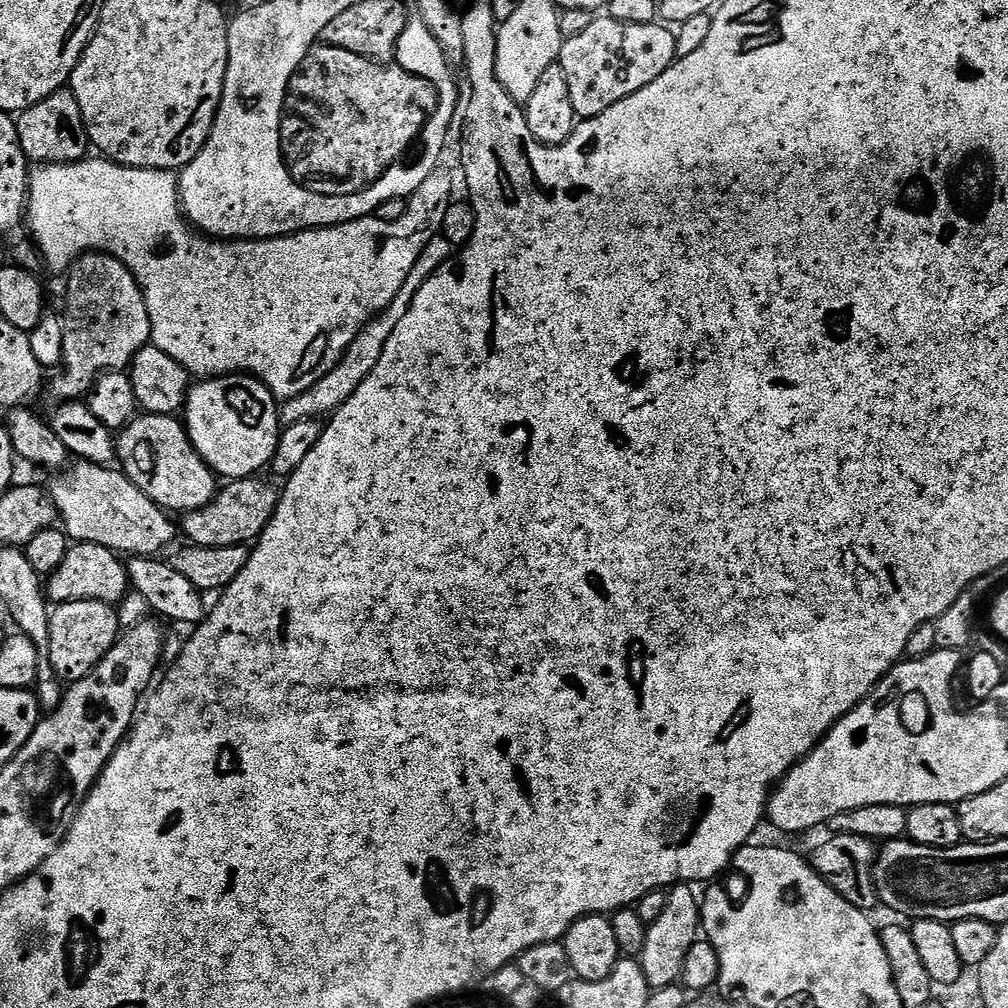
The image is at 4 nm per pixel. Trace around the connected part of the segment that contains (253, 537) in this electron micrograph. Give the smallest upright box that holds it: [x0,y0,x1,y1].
[178,478,281,548]

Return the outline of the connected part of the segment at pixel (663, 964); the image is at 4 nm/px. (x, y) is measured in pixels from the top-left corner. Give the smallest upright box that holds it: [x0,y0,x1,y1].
[638,884,701,990]

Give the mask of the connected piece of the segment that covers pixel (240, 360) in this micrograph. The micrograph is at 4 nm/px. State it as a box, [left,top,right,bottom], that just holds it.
[26,158,453,401]

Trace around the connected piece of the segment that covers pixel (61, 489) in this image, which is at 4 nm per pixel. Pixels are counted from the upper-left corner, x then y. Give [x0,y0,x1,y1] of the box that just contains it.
[50,462,178,557]

